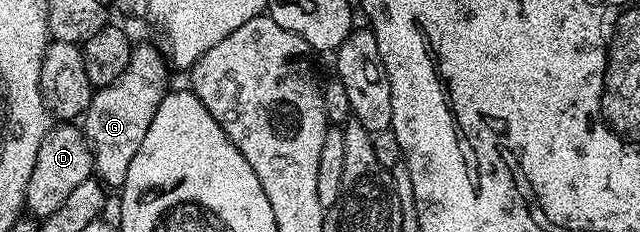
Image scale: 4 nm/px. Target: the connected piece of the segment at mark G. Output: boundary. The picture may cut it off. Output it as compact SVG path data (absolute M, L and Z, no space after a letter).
M142 42L130 51L128 68L112 84L97 87L91 93L90 107L85 112L84 133L94 151L94 174L107 187L120 188L128 176L128 164L132 156L140 152L144 136L148 133L148 124L156 116L160 100L168 93L166 86L168 62L157 45L149 46Z

